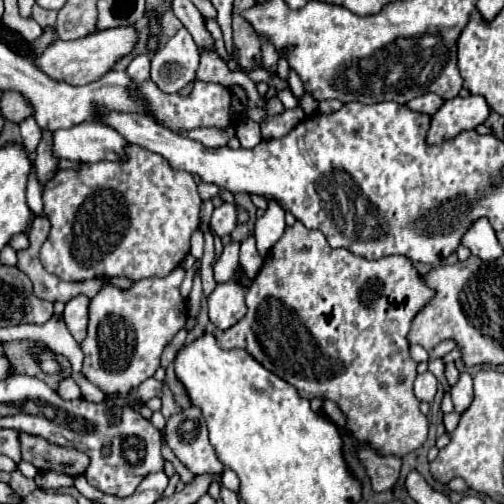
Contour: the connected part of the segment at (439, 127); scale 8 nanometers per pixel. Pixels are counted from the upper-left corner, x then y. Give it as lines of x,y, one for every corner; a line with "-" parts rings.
482,95
470,97
454,97
442,103
442,109
430,117
430,129
426,135
426,143
438,145
446,139
456,137
462,131
476,129
488,117
488,103

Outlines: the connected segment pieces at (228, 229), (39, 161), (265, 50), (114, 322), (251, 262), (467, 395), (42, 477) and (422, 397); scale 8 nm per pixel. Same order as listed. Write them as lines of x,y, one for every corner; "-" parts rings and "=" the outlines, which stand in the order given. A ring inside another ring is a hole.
222,203
218,209
214,209
210,227
218,237
230,235
236,227
236,207
232,203
=
50,131
42,133
42,141
38,145
38,157
36,157
36,169
38,169
38,181
44,185
54,173
56,173
56,163
58,159
52,157
50,151
=
260,37
260,39
262,39
262,65
270,75
276,75
276,67
278,67
278,59
280,59
278,51
264,37
=
182,267
174,269
166,277
132,281
130,289
118,289
116,285
110,285
110,279
106,277
98,295
90,299
88,337
82,341
82,373
106,393
106,401
112,409
120,411
122,407
136,403
130,401
126,393
154,375
154,371
160,367
162,349
186,325
188,309
180,295
182,279
=
248,235
240,243
240,265
242,265
242,269
246,271
246,275
250,279
254,279
258,269
262,267
262,257
256,253
256,239
254,239
254,235
=
460,373
458,383
452,387
452,401
454,401
456,413
464,413
470,407
470,401
474,401
474,385
468,373
=
38,473
36,475
36,485
44,489
56,489
56,487
72,487
74,479
70,475
58,475
58,473
=
426,371
426,373
418,375
418,379
414,381
414,395
416,395
418,401
428,401
430,403
436,395
436,387
438,387
436,377
430,371

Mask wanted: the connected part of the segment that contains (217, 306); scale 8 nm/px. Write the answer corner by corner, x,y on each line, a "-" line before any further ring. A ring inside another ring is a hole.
236,281
218,283
208,297
210,321
220,329
228,329
246,315
244,289

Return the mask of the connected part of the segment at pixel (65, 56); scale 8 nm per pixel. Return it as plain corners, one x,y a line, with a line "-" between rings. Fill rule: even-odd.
116,27
106,31
96,31
92,35
86,35
82,39
74,41
62,41
54,39
42,55
34,55
32,63
42,69
48,77
54,77
56,81
66,81
70,85
86,85
90,81
100,79
122,55
130,53
130,49
136,43
136,33
132,27

